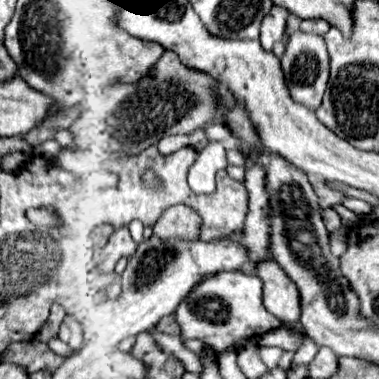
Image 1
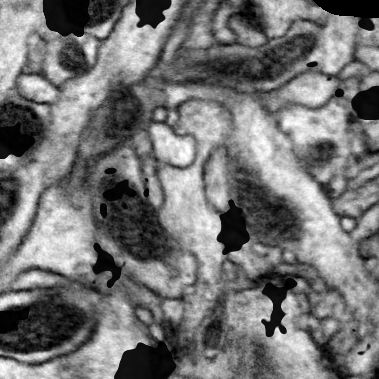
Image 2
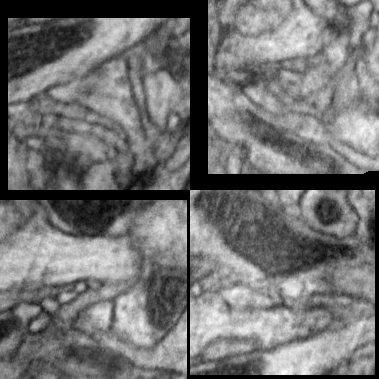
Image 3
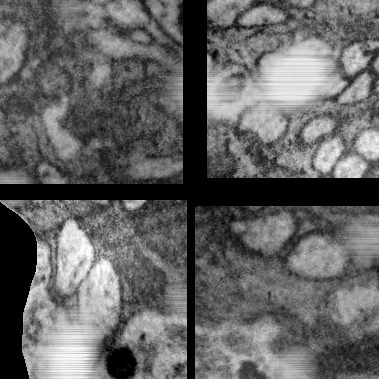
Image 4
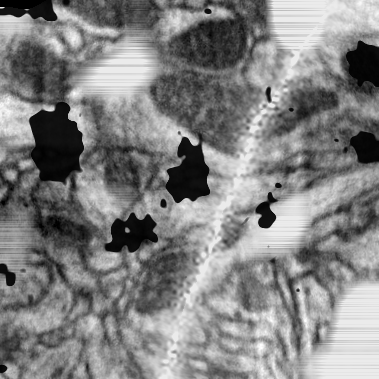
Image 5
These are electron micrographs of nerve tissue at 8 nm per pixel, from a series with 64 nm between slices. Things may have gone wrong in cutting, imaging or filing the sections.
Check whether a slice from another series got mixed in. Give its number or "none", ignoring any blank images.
4

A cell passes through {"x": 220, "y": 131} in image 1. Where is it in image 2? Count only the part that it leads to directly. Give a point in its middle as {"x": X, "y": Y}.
{"x": 141, "y": 141}

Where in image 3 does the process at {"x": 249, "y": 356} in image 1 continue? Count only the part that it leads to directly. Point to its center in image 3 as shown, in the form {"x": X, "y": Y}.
{"x": 87, "y": 144}

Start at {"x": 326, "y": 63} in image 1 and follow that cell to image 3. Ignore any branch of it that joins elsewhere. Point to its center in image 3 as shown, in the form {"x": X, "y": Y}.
{"x": 328, "y": 211}

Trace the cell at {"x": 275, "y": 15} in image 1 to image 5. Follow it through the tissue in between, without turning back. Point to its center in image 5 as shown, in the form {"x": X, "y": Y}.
{"x": 264, "y": 61}

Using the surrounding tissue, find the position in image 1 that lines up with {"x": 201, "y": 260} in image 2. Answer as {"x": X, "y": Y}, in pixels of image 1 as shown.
{"x": 112, "y": 195}

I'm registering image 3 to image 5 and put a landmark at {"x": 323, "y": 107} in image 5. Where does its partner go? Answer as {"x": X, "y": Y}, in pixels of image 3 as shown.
{"x": 341, "y": 258}

